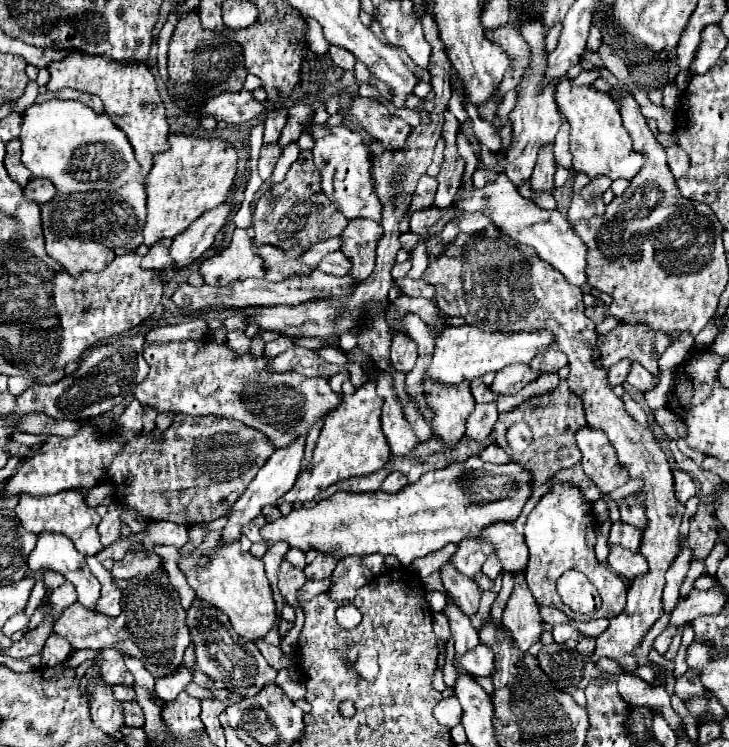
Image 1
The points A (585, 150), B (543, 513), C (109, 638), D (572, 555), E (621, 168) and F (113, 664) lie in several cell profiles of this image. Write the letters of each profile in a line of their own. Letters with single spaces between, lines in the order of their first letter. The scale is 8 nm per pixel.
A E
B D
C
F

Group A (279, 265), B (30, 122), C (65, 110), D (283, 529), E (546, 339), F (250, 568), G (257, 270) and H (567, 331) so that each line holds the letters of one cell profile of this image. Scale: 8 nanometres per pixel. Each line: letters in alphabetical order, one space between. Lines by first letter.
A
B C
D
E
F
G
H

